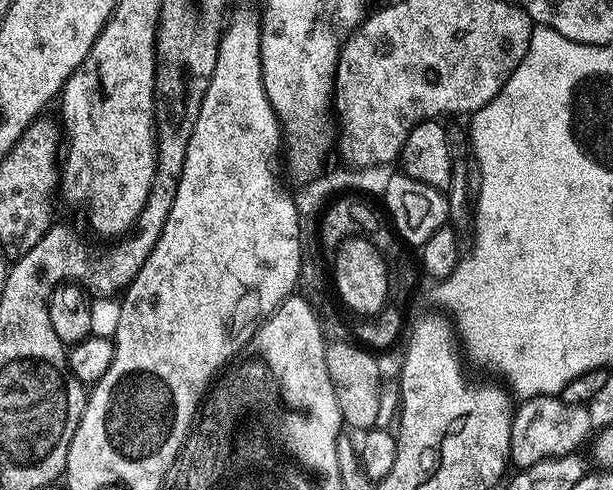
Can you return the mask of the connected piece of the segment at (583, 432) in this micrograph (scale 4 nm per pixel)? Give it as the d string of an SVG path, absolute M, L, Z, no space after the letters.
M533 396L524 399L515 409L515 418L511 427L511 464L516 469L528 468L550 456L569 456L580 451L579 447L593 432L590 410L585 404L567 404L559 396Z

